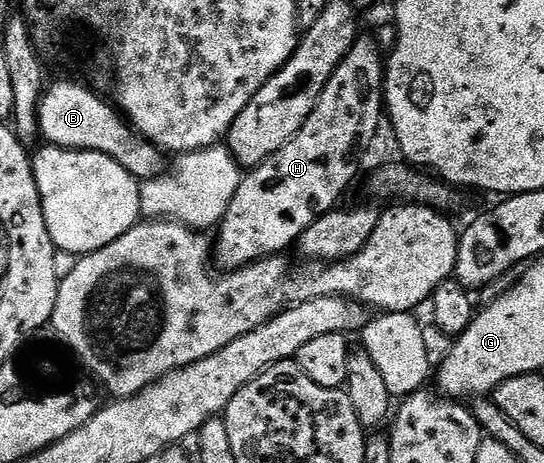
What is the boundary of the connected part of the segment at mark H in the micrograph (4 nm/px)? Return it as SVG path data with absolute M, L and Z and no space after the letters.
M362 36L354 47L340 60L336 72L328 80L324 92L320 92L320 100L316 100L316 108L312 108L312 116L300 128L300 132L280 152L276 152L259 166L253 167L243 177L240 188L236 188L236 196L232 196L232 204L228 204L228 212L222 217L217 227L218 242L213 243L212 258L217 269L222 272L238 270L258 262L261 258L273 258L281 255L295 245L298 237L312 225L317 218L335 209L342 198L342 193L354 182L358 174L358 161L362 153L374 142L378 134L378 125L384 122L384 54L378 50L378 43L373 37Z

